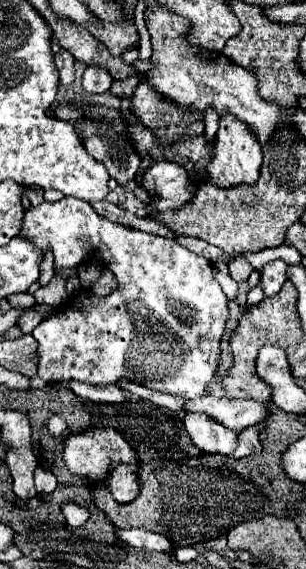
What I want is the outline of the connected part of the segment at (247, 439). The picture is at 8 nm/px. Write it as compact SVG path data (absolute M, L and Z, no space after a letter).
M257 423L253 427L247 427L243 433L239 433L239 445L237 451L231 453L229 457L239 459L239 457L249 457L251 453L259 453L261 445L259 445L259 431L261 431L263 423Z

